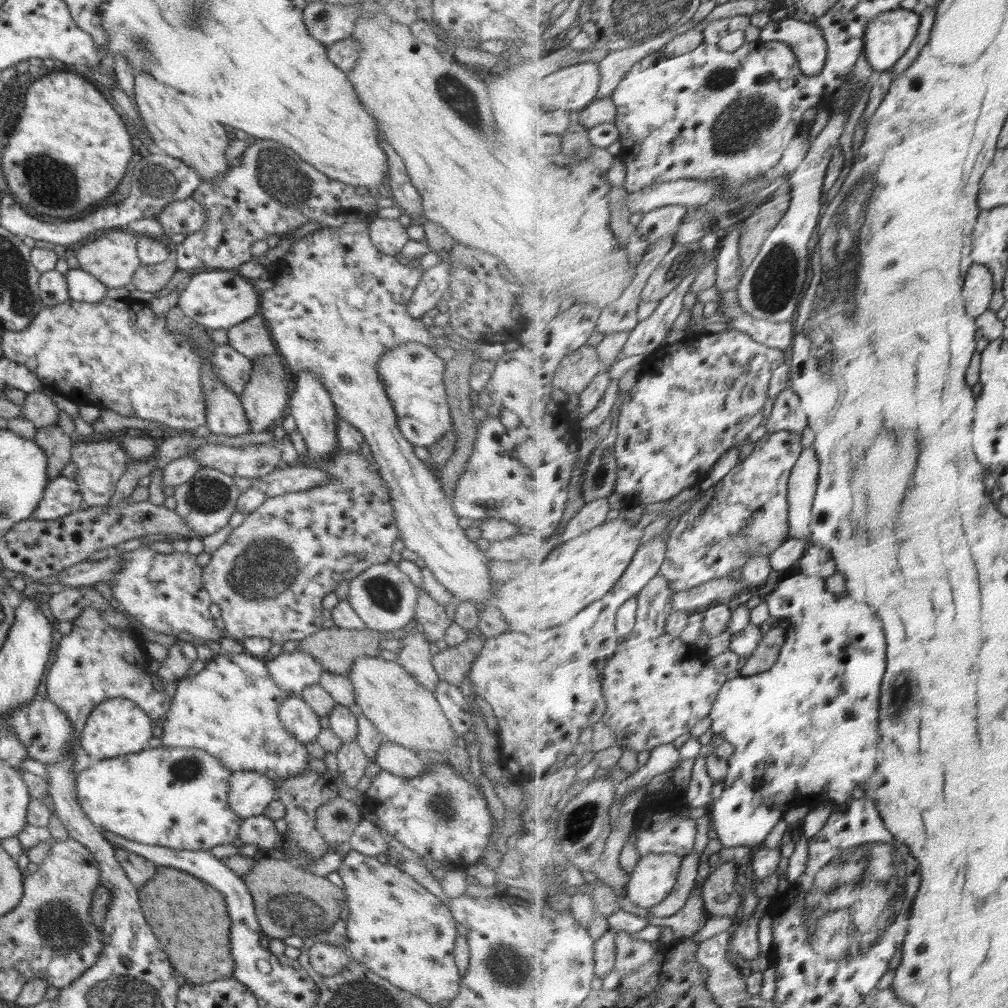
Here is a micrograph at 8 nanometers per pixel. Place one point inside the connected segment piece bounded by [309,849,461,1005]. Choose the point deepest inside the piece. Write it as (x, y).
(396, 928)

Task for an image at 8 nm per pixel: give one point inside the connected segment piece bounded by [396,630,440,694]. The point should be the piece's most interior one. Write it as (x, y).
(414, 655)

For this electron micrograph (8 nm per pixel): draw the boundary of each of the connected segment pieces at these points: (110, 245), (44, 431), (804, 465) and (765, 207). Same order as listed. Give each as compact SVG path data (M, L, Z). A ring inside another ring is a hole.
M123 231L108 232L104 237L86 242L84 246L76 250L76 258L79 268L95 276L104 286L110 288L120 288L130 284L132 275L141 265L137 255L137 239L139 235Z
M46 426L38 428L33 438L47 458L49 480L61 475L61 470L71 461L72 441L60 427Z
M812 447L804 450L789 482L791 516L790 539L812 542L812 510L820 484L820 457Z
M793 194L778 196L778 198L774 198L772 202L768 200L767 203L764 203L761 207L756 208L753 211L753 214L743 221L743 233L741 236L741 255L743 263L741 270L743 270L744 273L753 265L757 256L761 253L765 242L769 239L769 236L773 234L773 230L781 223L781 220L785 218L792 203Z

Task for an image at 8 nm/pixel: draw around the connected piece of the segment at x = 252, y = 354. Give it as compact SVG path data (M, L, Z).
M260 315L251 316L230 327L227 335L230 347L250 360L277 352L275 342Z

